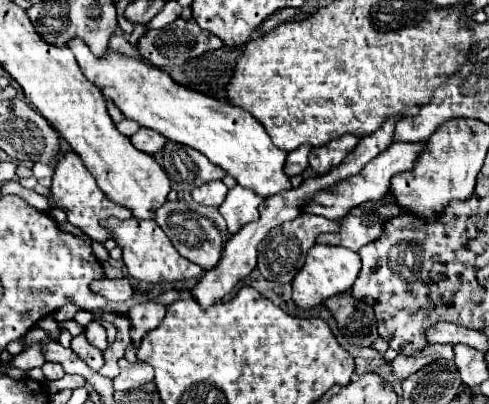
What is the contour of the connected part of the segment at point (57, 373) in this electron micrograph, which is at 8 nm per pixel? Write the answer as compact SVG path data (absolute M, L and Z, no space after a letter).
M52 361L44 363L44 365L42 365L42 371L44 371L44 375L46 375L48 381L54 381L54 379L62 379L62 377L64 377L64 369L62 369L62 365L52 363Z

